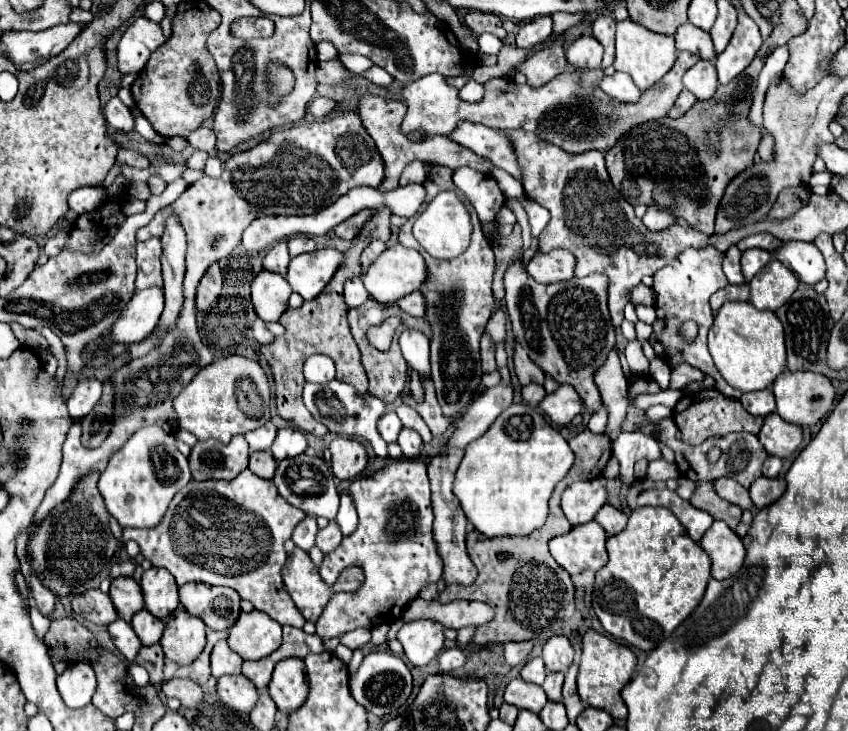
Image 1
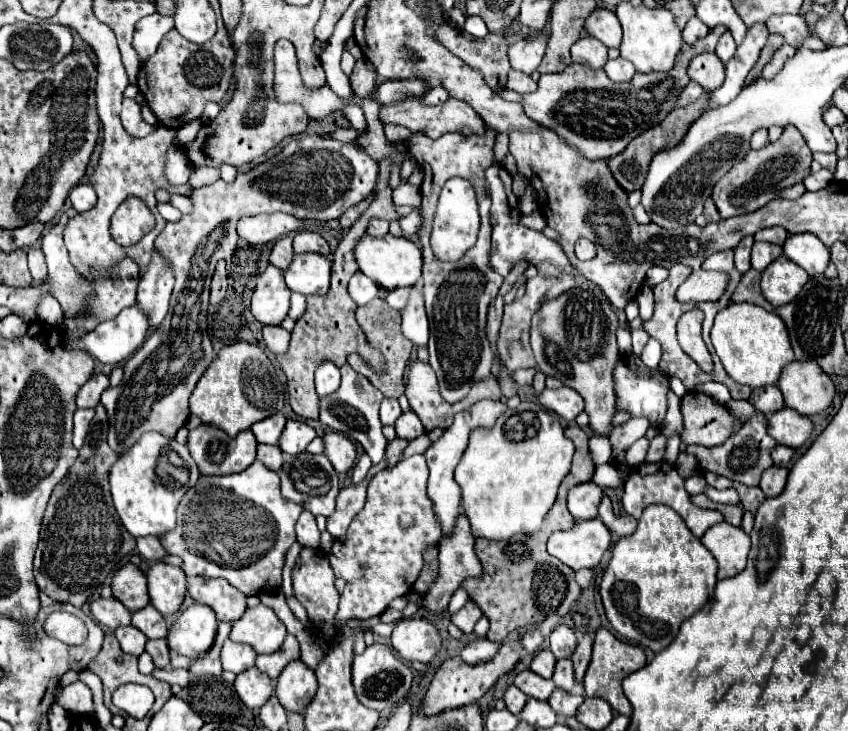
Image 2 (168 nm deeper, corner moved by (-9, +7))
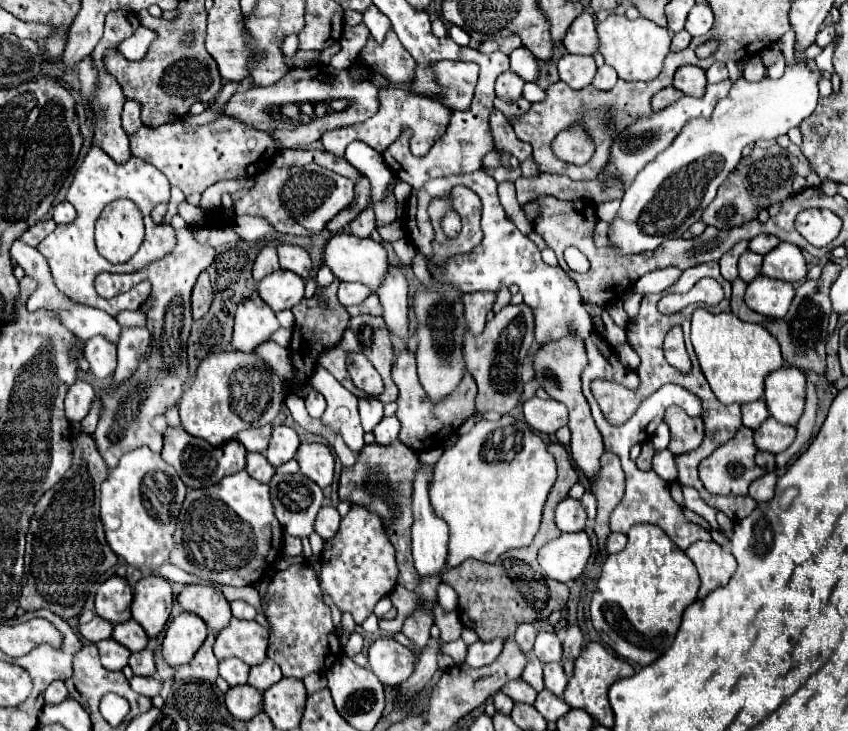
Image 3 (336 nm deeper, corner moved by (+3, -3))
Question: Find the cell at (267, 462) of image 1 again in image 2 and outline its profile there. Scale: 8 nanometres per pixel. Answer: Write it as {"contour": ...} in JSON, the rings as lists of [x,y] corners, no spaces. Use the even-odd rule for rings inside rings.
{"contour":[[[258,444],[258,460],[266,464],[270,470],[280,470],[284,456],[278,446],[268,446],[268,444]]]}

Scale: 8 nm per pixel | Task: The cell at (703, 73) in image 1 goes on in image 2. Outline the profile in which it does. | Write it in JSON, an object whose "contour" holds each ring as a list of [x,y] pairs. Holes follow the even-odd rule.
{"contour":[[[700,54],[690,62],[688,76],[704,90],[716,90],[724,82],[724,64],[716,54]]]}

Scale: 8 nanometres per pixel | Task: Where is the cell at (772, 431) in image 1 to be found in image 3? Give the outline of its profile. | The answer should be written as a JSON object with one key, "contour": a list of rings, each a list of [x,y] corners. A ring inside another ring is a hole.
{"contour":[[[772,416],[754,432],[754,442],[758,450],[768,450],[768,452],[784,452],[796,438],[796,428],[784,426],[776,422]]]}

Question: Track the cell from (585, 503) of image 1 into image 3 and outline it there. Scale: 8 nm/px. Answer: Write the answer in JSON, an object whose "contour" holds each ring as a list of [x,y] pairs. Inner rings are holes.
{"contour":[[[566,498],[556,506],[556,526],[562,532],[582,532],[586,526],[586,512],[580,500]]]}

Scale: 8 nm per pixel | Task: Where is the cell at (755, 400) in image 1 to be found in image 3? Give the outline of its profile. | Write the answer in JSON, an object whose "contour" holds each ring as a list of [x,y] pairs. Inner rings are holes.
{"contour":[[[764,400],[742,404],[742,422],[746,428],[756,430],[768,418],[768,408]]]}

